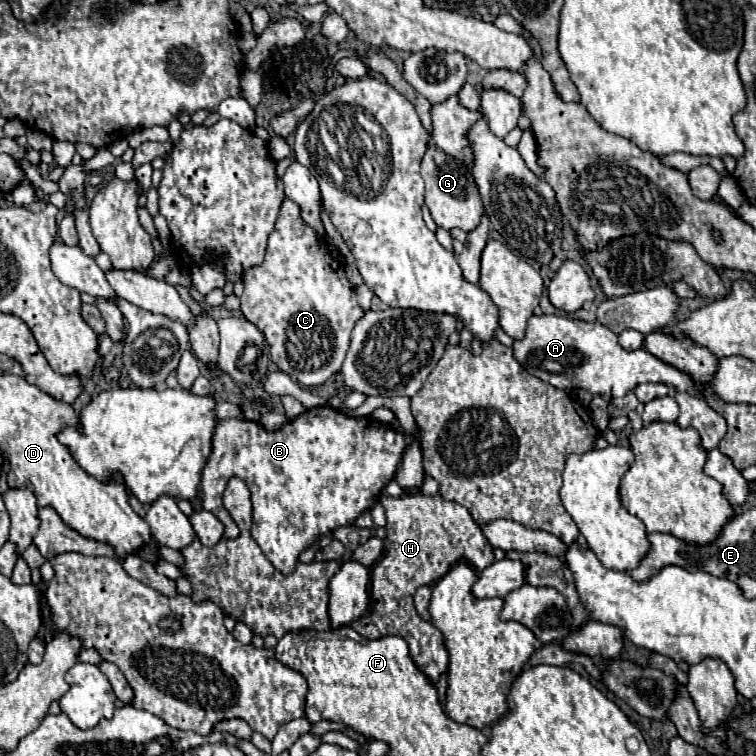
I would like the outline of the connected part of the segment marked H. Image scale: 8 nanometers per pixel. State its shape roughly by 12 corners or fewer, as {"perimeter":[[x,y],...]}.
{"perimeter":[[442,495],[380,497],[384,555],[372,567],[366,639],[400,635],[436,685],[448,655],[416,613],[418,587],[494,553]]}

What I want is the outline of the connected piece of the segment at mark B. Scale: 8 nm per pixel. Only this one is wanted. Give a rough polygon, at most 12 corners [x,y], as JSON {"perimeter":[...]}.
{"perimeter":[[328,405],[274,431],[220,419],[202,507],[230,477],[280,573],[354,523],[410,437]]}

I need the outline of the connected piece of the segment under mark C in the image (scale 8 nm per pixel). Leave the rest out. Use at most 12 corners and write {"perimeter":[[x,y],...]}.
{"perimeter":[[282,201],[242,313],[302,387],[342,369],[366,311]]}

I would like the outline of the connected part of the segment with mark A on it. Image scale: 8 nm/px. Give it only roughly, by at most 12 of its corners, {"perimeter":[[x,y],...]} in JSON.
{"perimeter":[[532,315],[514,359],[572,391],[624,397],[640,383],[698,395],[602,323]]}

